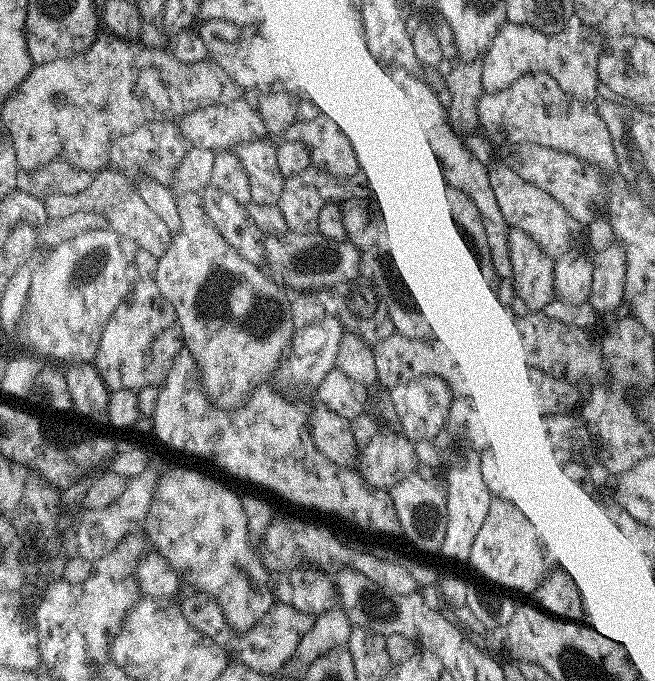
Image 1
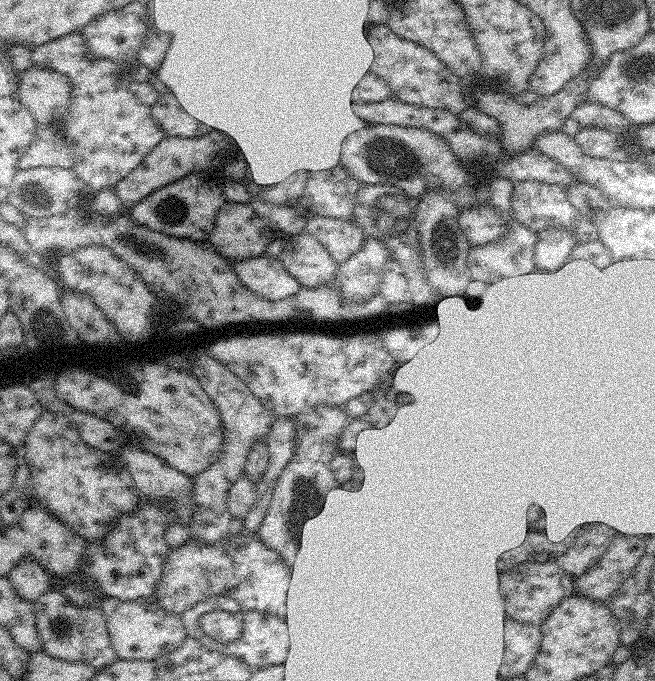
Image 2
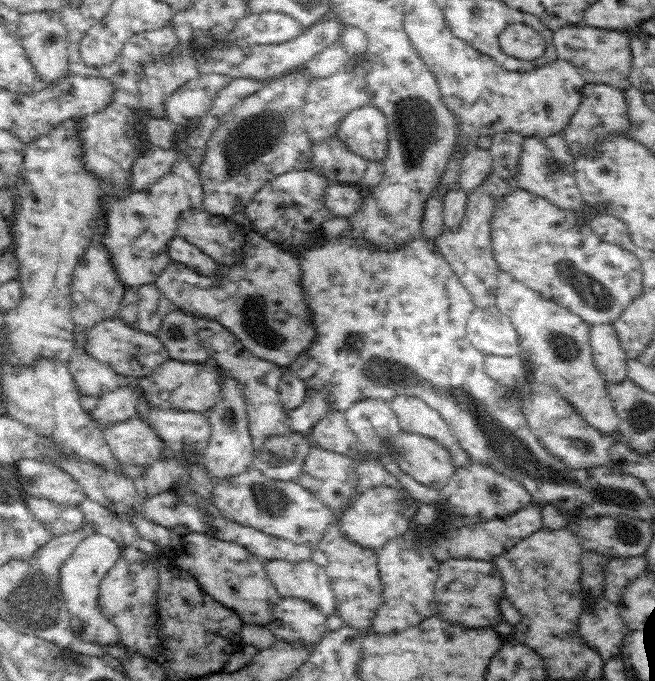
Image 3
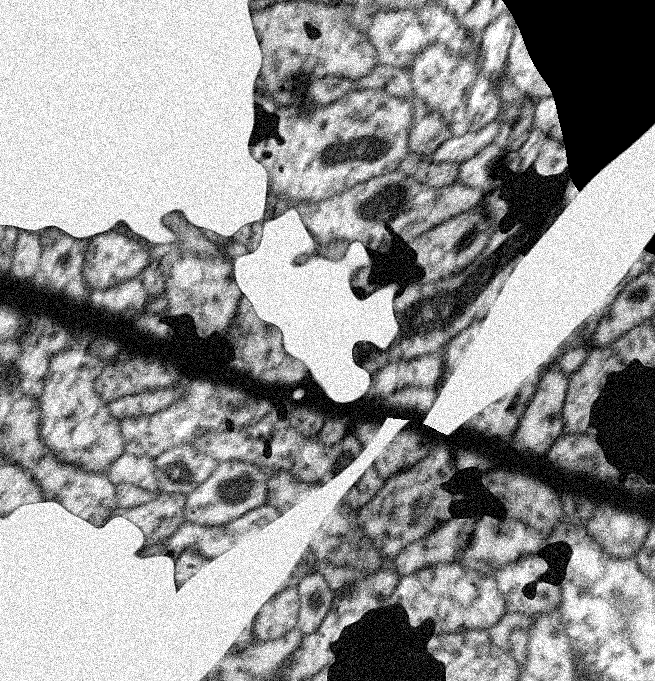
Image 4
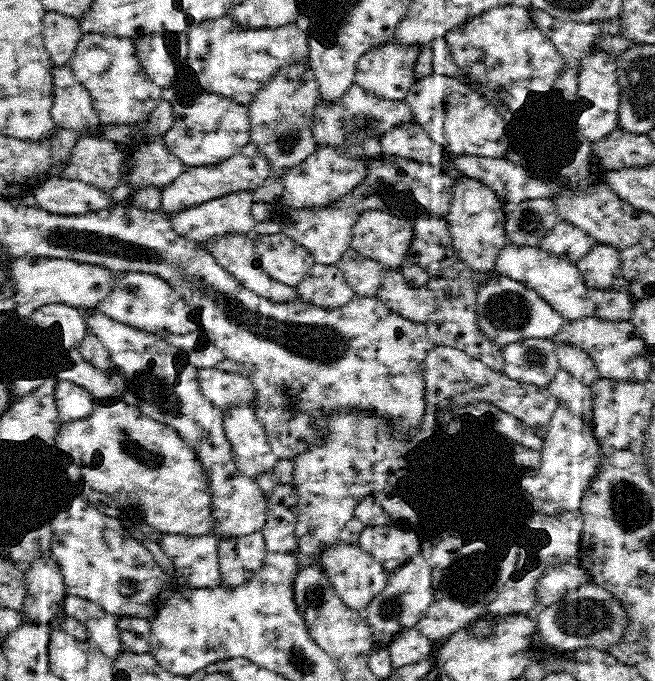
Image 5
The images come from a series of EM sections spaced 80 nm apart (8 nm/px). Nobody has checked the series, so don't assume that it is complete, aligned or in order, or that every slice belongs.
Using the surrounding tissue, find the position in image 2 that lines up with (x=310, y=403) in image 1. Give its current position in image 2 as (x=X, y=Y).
(x=311, y=298)

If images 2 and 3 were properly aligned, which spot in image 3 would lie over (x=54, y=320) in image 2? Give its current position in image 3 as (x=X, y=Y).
(x=629, y=418)

